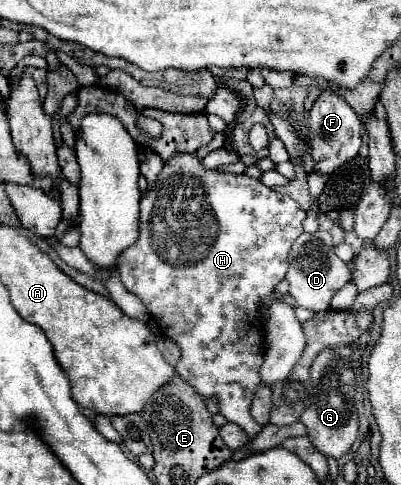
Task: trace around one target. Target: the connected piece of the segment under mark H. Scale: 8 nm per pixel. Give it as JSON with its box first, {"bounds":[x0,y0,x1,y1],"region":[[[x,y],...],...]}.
{"bounds":[119,154,305,438],"region":[[[183,154],[183,156],[173,156],[165,166],[163,172],[159,174],[159,180],[155,184],[155,188],[149,188],[149,192],[143,196],[141,200],[141,226],[139,226],[139,240],[127,248],[127,252],[123,252],[123,256],[119,258],[119,278],[123,282],[123,286],[135,294],[147,308],[147,312],[157,320],[159,328],[181,348],[181,358],[177,362],[177,374],[189,382],[205,400],[209,398],[217,398],[219,404],[219,412],[229,420],[239,424],[249,438],[253,438],[259,432],[259,424],[255,424],[255,420],[249,414],[251,408],[251,400],[253,394],[259,386],[259,368],[263,364],[263,316],[261,316],[261,300],[265,296],[269,296],[275,286],[285,278],[285,270],[287,270],[287,254],[291,250],[293,240],[303,232],[303,220],[305,220],[305,210],[289,196],[283,196],[279,192],[275,192],[273,188],[267,188],[263,184],[259,184],[259,180],[249,178],[245,174],[221,174],[217,170],[205,170],[201,166],[201,160],[195,154]]]}

